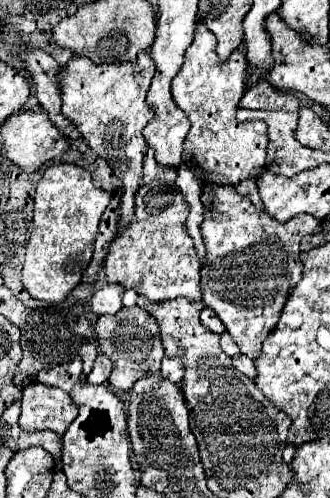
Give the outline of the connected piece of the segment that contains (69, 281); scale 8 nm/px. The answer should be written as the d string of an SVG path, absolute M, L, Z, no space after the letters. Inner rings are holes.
M51 165L35 189L33 233L27 243L23 285L33 299L61 303L79 285L93 253L97 225L111 193L93 185L91 173L77 165Z

